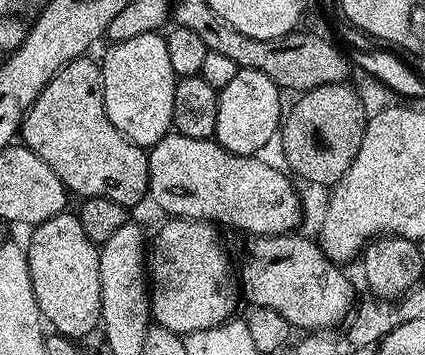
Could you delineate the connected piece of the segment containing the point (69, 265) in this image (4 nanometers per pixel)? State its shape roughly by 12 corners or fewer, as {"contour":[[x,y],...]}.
{"contour":[[64,210],[34,225],[27,265],[61,336],[101,324],[99,248]]}

